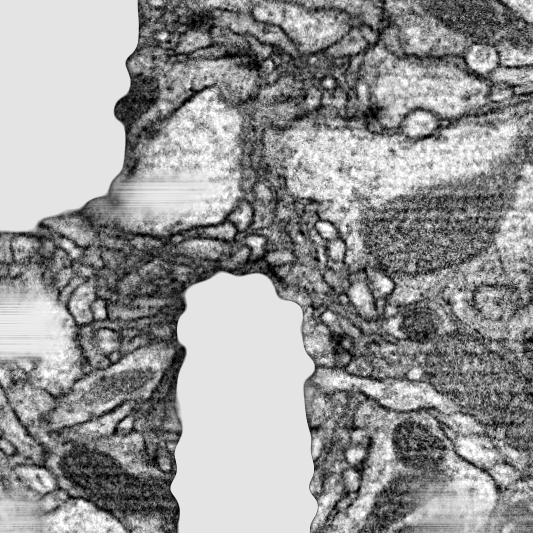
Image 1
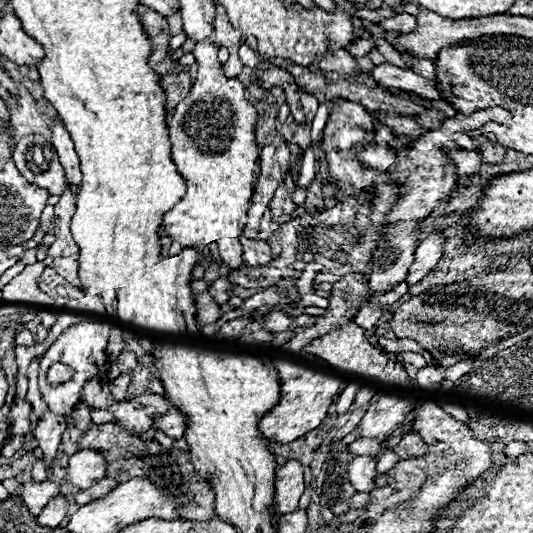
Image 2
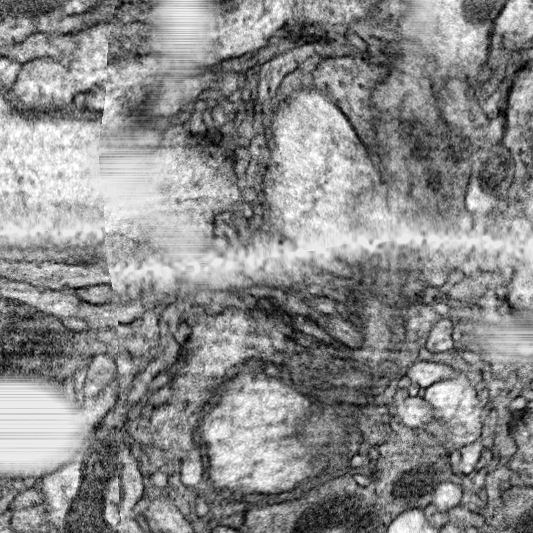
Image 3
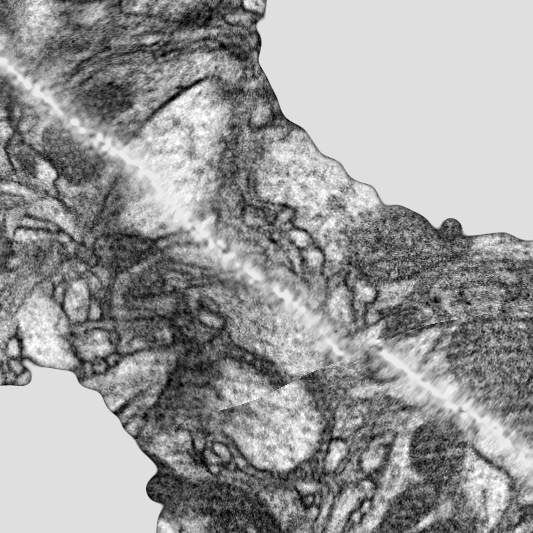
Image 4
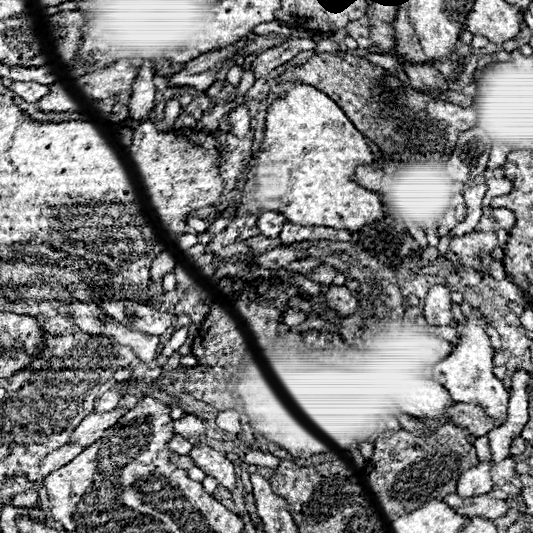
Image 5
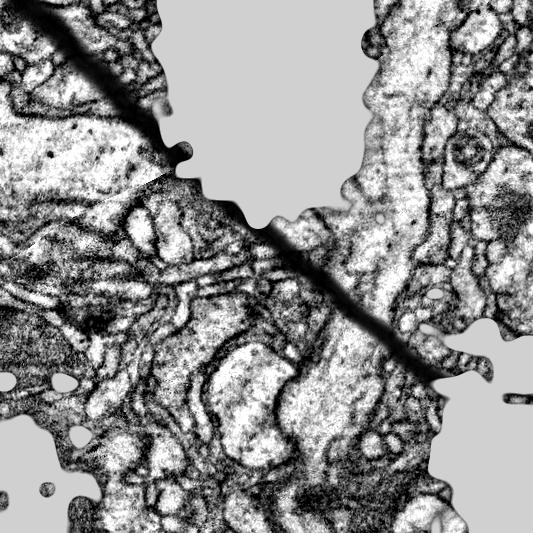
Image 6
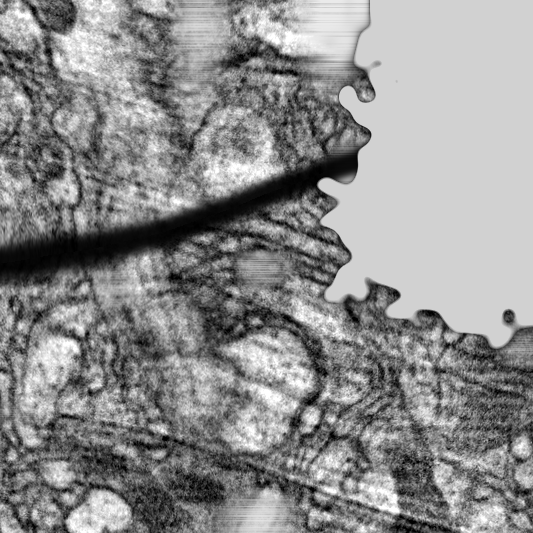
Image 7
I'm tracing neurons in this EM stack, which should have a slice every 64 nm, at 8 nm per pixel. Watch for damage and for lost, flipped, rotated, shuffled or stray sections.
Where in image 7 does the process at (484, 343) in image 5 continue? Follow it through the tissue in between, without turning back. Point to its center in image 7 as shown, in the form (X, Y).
(51, 361)

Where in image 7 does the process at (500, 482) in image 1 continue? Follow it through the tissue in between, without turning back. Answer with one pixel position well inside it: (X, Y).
(439, 443)

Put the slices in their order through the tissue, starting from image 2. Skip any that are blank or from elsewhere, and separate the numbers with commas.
2, 6, 7, 3, 5, 4, 1

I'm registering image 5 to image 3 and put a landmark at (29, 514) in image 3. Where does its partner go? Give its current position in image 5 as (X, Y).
(33, 511)

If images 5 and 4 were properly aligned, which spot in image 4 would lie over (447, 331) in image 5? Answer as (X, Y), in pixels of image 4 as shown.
(68, 323)

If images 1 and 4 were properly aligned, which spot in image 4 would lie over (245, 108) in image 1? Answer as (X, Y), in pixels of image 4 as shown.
(229, 103)

